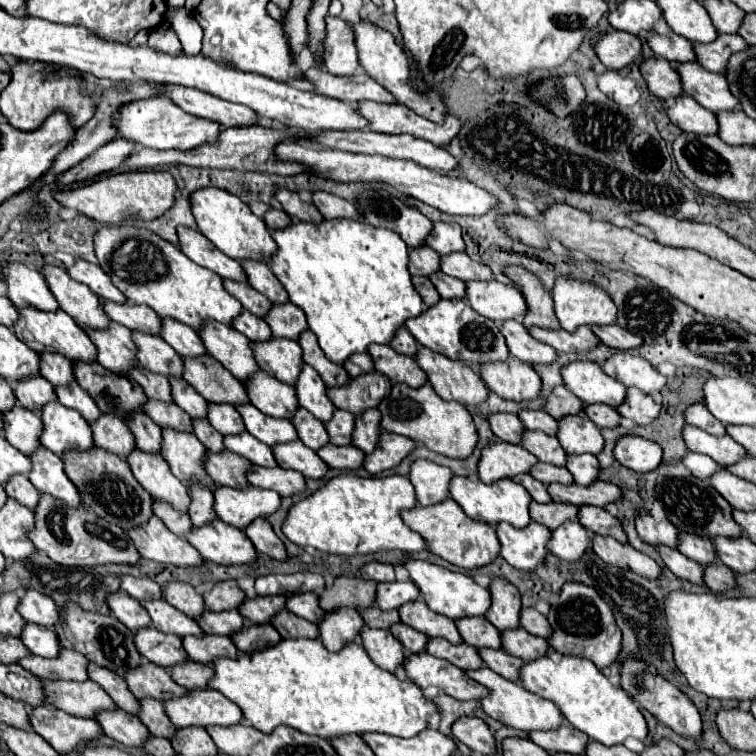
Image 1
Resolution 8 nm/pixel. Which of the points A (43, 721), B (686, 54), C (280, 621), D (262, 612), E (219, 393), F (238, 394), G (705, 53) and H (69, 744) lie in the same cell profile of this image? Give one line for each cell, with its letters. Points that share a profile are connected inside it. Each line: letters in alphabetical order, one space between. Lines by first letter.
A H
B
C
D
E F
G

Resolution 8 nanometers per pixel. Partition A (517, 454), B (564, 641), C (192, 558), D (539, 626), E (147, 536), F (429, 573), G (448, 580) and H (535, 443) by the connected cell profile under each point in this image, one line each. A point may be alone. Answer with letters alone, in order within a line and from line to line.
A
B
C E
D
F G
H

